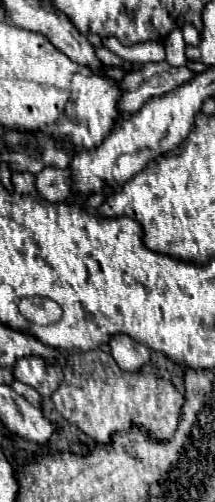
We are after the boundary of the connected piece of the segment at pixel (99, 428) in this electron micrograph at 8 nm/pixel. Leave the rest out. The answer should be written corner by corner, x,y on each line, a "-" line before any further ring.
101,349
85,353
77,351
77,353
69,354
67,358
71,364
65,359
65,365
63,365
65,379
59,387
59,393
63,397
63,417
75,423
83,433
93,437
97,443
107,445
111,443
111,437
115,433
129,431
133,427
139,427
147,437
157,441
165,441
175,435
179,427
179,419
181,419
181,409
185,405
185,397
169,379
163,379
153,373
127,373
118,367
110,353
105,353

